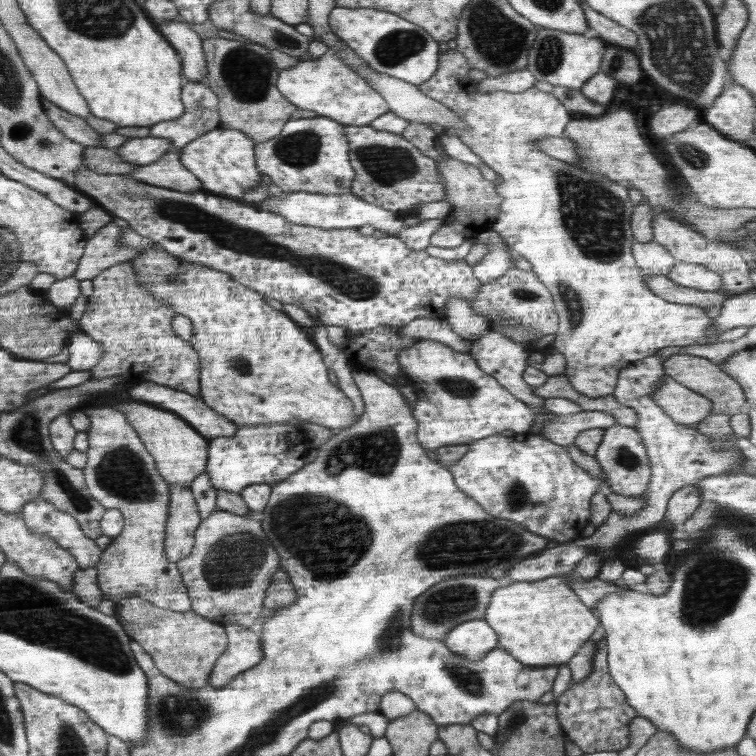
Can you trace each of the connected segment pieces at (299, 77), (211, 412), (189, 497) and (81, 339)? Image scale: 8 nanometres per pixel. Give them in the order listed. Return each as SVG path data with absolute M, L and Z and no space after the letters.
M334 47L313 61L299 62L295 66L279 69L278 90L297 108L312 110L344 126L366 126L386 114L388 106L383 96L362 78L349 64L339 59Z
M138 383L126 391L127 397L134 402L152 403L158 408L174 411L184 419L198 434L208 440L216 437L233 437L237 426L213 408L203 402L202 398L188 396L167 386L156 383Z
M174 485L170 489L169 517L163 544L164 554L170 562L178 562L190 554L194 533L200 523L200 513L191 488Z
M84 332L73 334L65 347L69 350L67 363L72 371L94 368L104 354L104 347Z

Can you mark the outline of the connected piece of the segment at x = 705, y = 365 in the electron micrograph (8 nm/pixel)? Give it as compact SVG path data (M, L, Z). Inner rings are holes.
M672 354L663 360L663 372L672 377L676 382L683 384L700 393L712 402L712 410L716 414L734 415L745 410L745 394L742 387L731 377L726 374L716 362L704 357L690 354Z

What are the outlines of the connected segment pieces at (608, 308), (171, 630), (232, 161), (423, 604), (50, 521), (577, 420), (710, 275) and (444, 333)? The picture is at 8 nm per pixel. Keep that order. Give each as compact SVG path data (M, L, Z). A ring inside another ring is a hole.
M456 48L448 49L446 52L440 51L438 55L438 68L434 74L421 85L417 87L428 97L441 102L447 106L451 112L462 120L462 123L468 127L468 130L456 130L456 135L472 152L482 159L482 162L489 166L495 174L498 174L500 186L495 188L498 190L498 195L502 198L499 215L492 225L492 230L496 231L504 241L508 243L508 247L516 257L524 258L530 265L533 266L533 271L538 275L539 281L546 286L552 295L555 309L559 316L559 327L555 332L555 342L553 348L560 354L564 355L566 361L566 368L563 372L569 378L571 385L576 389L576 392L584 394L588 398L602 398L602 396L610 396L617 385L619 372L631 365L633 362L646 358L661 348L666 346L692 346L692 344L704 344L705 334L711 328L712 319L706 315L706 310L700 306L688 304L674 304L673 302L666 302L661 296L654 294L645 283L645 278L641 274L641 270L634 262L632 256L632 245L635 242L633 232L630 226L631 216L635 205L630 201L629 190L624 188L618 182L612 182L604 176L596 176L596 173L589 173L586 169L578 165L571 165L566 162L558 162L550 156L546 156L542 150L536 148L536 143L546 139L546 137L564 137L566 126L571 122L570 111L564 108L558 99L552 94L540 91L535 86L527 88L522 92L508 93L505 90L497 90L494 92L483 93L479 91L477 82L470 79L468 72L471 66L467 58Z
M129 597L116 604L116 618L124 633L152 657L156 669L183 688L203 688L227 647L222 625L189 612L173 612L144 599Z
M216 128L176 152L181 156L182 166L202 182L204 192L245 202L244 193L258 187L262 179L255 164L255 146L242 132Z
M464 575L460 578L446 578L444 582L434 584L414 600L410 630L418 638L428 640L444 640L452 628L468 620L482 620L490 604L494 590L498 590L504 582L487 576Z
M35 498L21 508L24 522L31 533L53 538L70 553L79 568L95 567L101 550L94 539L88 538L71 514L58 510L50 501Z
M580 411L568 416L556 415L545 424L542 436L566 448L583 430L606 429L615 424L617 420L611 414L600 411Z
M677 263L667 277L680 286L706 292L720 291L723 287L721 274L698 264Z
M418 317L402 326L400 337L415 337L426 340L435 340L444 343L454 351L468 353L472 348L472 341L466 340L458 336L456 332L452 332L452 328L446 319L434 320L434 317Z

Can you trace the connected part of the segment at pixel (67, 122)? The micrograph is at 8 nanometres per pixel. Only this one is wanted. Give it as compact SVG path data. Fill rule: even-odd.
M42 98L41 101L46 118L50 119L54 127L56 127L58 131L61 131L66 138L82 144L85 148L102 147L102 140L100 140L101 135L86 124L86 119L76 117L76 115L58 108L53 102L45 98Z

